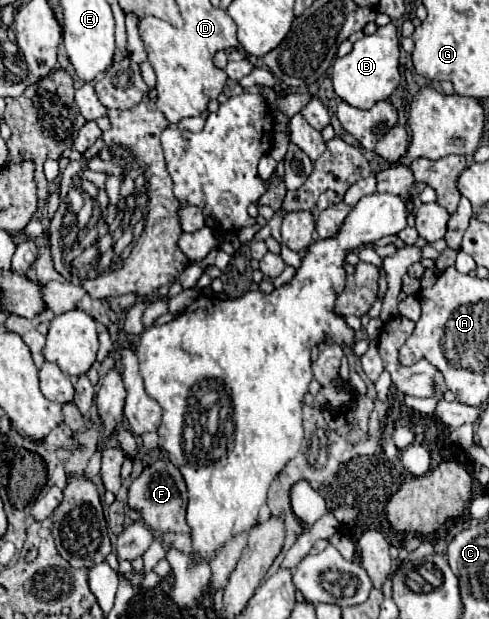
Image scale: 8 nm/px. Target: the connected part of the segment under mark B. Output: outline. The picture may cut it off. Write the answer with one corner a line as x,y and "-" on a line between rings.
394,23
378,27
374,35
364,35
360,41
354,43
352,51
344,57
338,57
332,69
332,83
336,95
352,107
370,109
374,103
388,99
400,83
400,41

